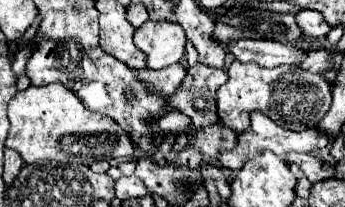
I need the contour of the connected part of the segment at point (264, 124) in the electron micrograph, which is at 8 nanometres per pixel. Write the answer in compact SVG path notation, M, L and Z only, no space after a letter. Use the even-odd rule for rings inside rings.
M255 112L255 114L251 114L251 128L237 136L235 148L231 148L231 150L221 150L217 162L219 162L223 168L227 168L227 170L237 172L247 160L255 158L261 150L271 150L271 152L275 152L277 156L281 156L281 158L285 160L285 154L287 154L289 150L295 150L295 152L321 150L321 148L327 146L327 140L329 140L329 138L327 138L325 134L321 134L317 128L303 130L303 132L291 132L291 130L287 130L287 128L283 128L283 126L277 126L277 124L275 124L271 118L267 118L265 114Z

